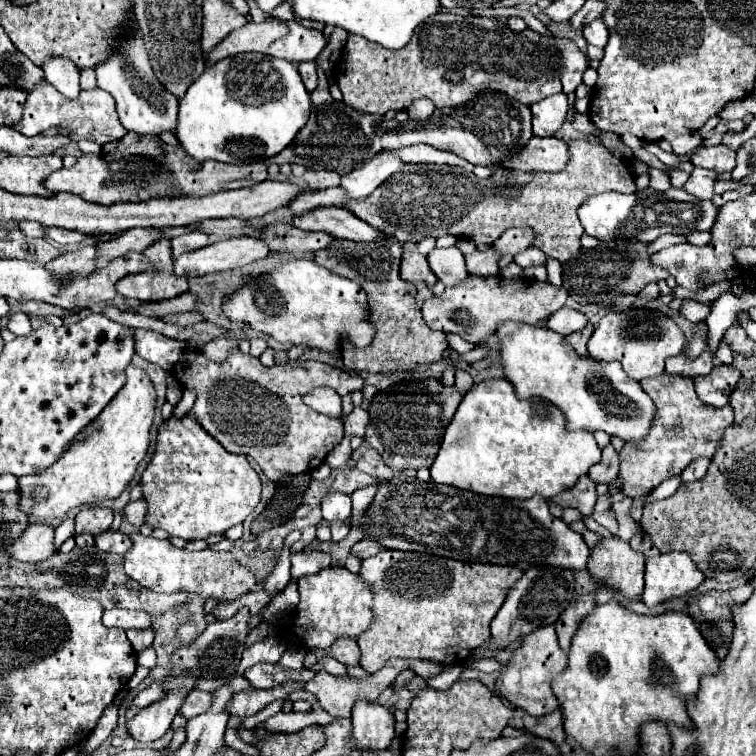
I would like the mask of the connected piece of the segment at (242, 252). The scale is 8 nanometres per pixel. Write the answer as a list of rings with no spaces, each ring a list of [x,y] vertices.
[[[249,236],[231,238],[181,254],[173,262],[173,274],[189,276],[189,278],[207,276],[207,274],[247,266],[259,258],[265,258],[267,254],[269,254],[267,244],[257,238],[249,238]]]

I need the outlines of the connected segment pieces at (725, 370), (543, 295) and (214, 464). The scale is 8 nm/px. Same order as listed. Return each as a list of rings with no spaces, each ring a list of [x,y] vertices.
[[[721,364],[721,366],[715,366],[707,376],[697,376],[695,392],[701,398],[701,402],[721,408],[729,402],[729,396],[737,386],[739,378],[741,378],[741,372],[735,366]]]
[[[467,276],[467,280],[445,288],[443,294],[431,296],[423,302],[423,320],[429,328],[441,332],[453,332],[465,338],[471,344],[479,344],[487,340],[501,322],[529,322],[537,324],[543,318],[551,316],[559,308],[565,306],[567,290],[561,286],[553,286],[549,282],[539,282],[533,278],[513,278],[507,280],[503,276]]]
[[[185,414],[181,420],[171,416],[159,426],[157,450],[141,476],[141,486],[143,498],[149,502],[147,524],[153,528],[163,528],[171,536],[183,538],[187,542],[207,540],[213,534],[225,534],[225,530],[241,524],[261,500],[261,482],[247,458],[229,454],[221,444],[217,444],[217,440],[211,440],[211,436],[189,414]]]

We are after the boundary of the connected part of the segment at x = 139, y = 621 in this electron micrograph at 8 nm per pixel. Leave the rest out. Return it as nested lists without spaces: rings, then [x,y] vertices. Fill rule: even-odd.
[[[113,608],[113,610],[105,610],[103,614],[103,624],[105,626],[115,626],[115,628],[149,628],[151,626],[151,616],[143,610],[121,610],[121,608]]]

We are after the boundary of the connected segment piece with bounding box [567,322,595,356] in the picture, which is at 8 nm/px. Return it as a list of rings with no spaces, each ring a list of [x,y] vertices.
[[[589,322],[589,324],[587,324],[587,328],[583,328],[583,330],[573,332],[573,334],[569,334],[569,336],[567,336],[569,344],[577,350],[577,354],[581,354],[581,356],[585,356],[585,354],[587,354],[587,340],[589,340],[589,336],[593,334],[593,328],[595,328],[595,326]]]

